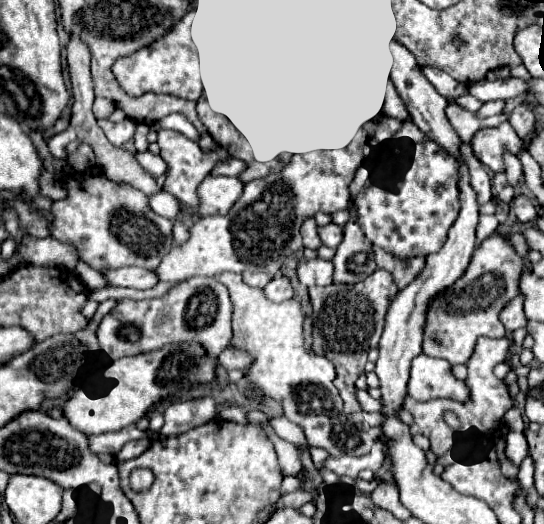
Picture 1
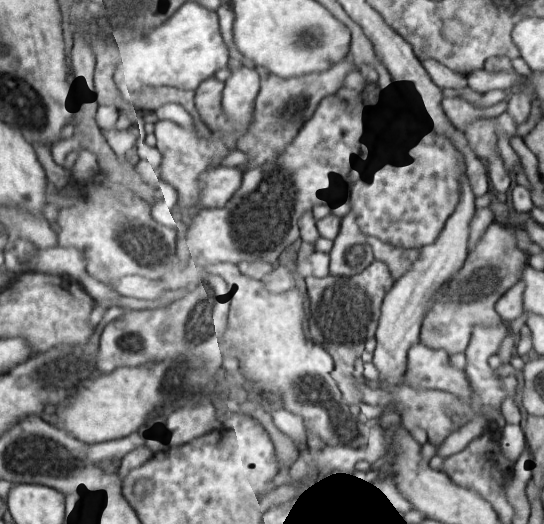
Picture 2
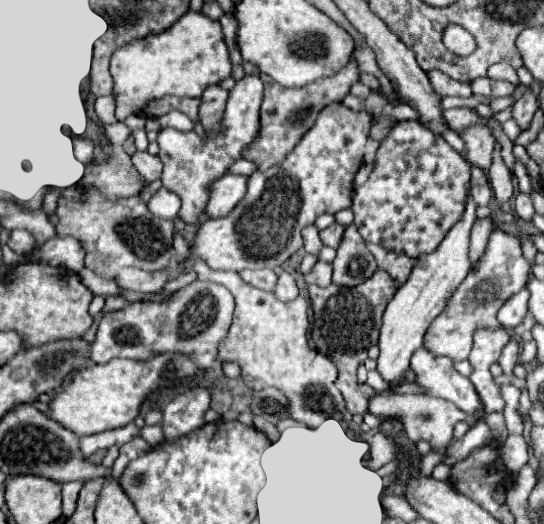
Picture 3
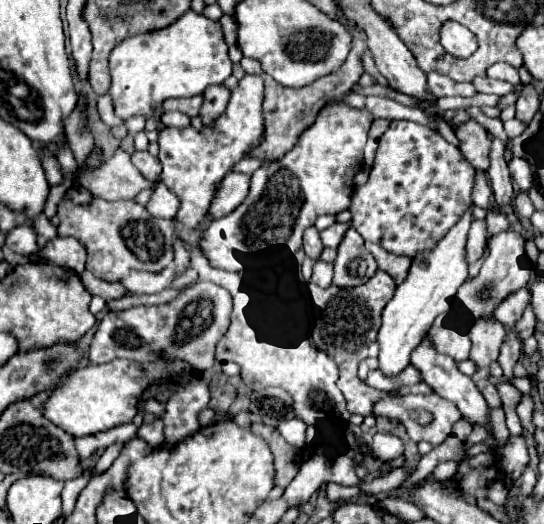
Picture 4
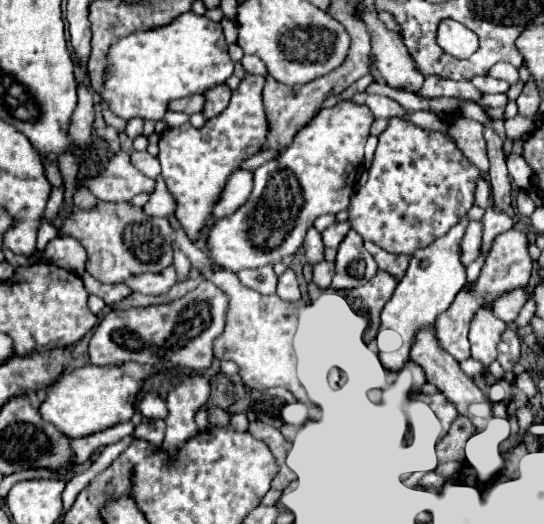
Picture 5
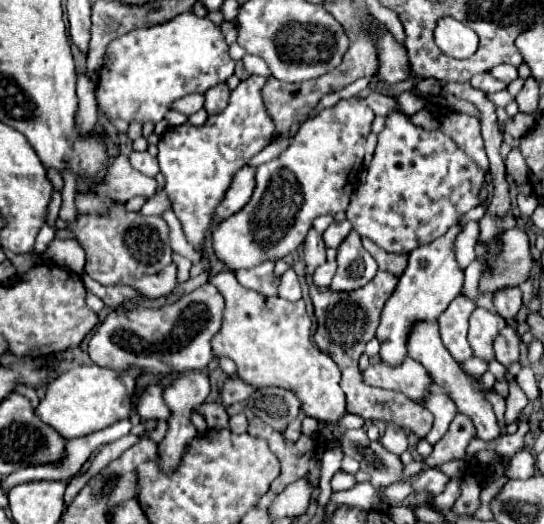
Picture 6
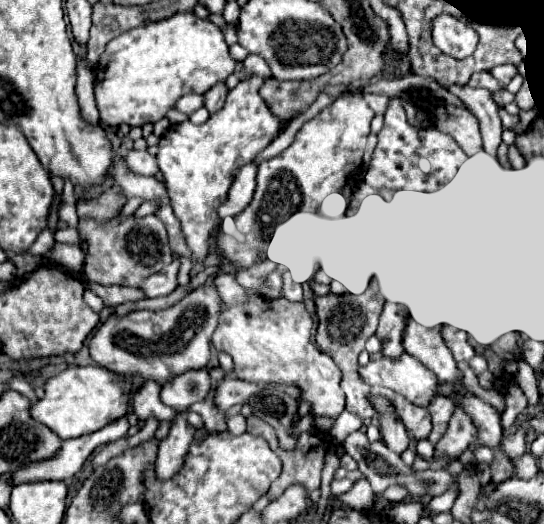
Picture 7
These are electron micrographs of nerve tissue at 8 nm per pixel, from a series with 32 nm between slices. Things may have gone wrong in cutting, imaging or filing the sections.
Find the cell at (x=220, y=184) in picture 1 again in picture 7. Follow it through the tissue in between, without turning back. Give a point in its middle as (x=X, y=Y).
(x=240, y=196)

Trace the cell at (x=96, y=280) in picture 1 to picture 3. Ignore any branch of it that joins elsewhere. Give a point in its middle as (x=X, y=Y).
(x=104, y=288)

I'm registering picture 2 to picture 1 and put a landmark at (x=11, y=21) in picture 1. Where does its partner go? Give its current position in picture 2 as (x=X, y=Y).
(x=14, y=30)

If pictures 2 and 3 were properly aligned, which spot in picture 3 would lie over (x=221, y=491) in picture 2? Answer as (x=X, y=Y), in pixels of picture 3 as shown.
(x=218, y=482)

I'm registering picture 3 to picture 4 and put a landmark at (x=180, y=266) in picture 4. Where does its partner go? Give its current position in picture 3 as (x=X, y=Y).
(x=180, y=266)

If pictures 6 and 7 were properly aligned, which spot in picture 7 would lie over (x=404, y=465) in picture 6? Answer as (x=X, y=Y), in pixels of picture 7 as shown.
(x=404, y=465)

